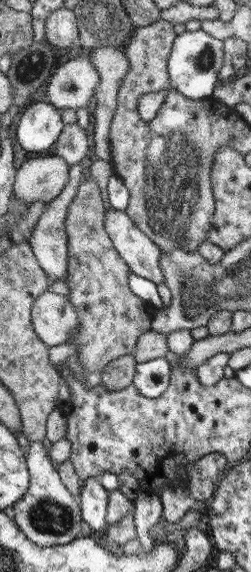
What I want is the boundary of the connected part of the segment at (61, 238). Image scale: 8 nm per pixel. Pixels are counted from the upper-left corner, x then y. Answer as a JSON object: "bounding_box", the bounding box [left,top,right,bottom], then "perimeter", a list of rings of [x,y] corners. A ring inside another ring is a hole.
{"bounding_box":[27,166,85,282],"perimeter":[[[71,166],[71,178],[67,182],[67,186],[61,190],[59,196],[55,196],[51,202],[47,202],[47,208],[43,210],[43,214],[39,216],[31,238],[27,240],[31,244],[31,250],[39,262],[39,266],[45,270],[49,282],[57,282],[57,280],[65,280],[67,278],[67,262],[69,262],[69,234],[65,232],[65,218],[67,218],[67,210],[73,204],[73,200],[77,198],[77,188],[79,184],[85,180],[83,178],[83,168],[81,166]]]}

